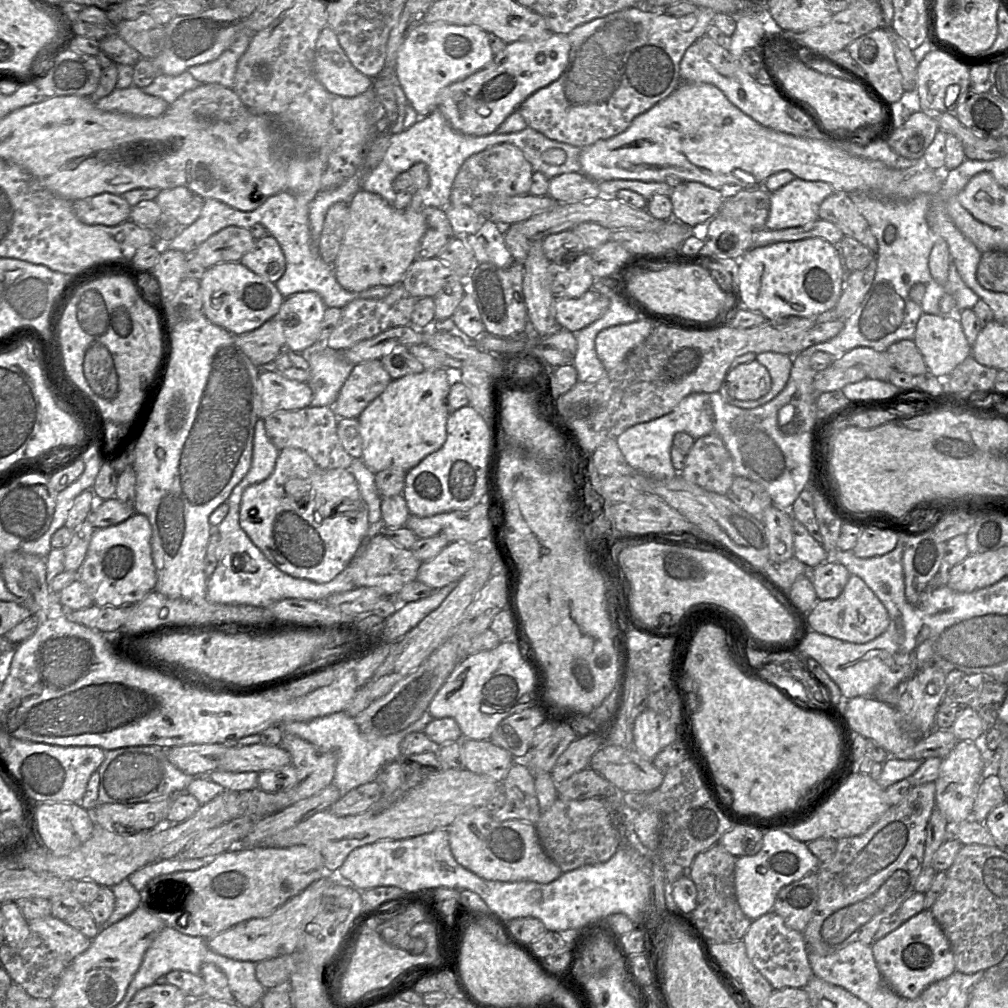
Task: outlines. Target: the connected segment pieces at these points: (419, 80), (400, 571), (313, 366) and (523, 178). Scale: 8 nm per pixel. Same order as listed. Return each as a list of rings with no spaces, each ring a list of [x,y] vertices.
[[[421,23],[411,30],[398,49],[395,74],[411,106],[425,117],[438,109],[440,94],[450,84],[482,69],[493,57],[488,33],[479,26]]]
[[[379,534],[366,538],[349,563],[353,568],[353,583],[355,587],[379,587],[389,597],[395,597],[401,588],[414,580],[422,561],[417,559],[410,549],[398,546],[386,536]]]
[[[311,350],[306,359],[310,366],[310,378],[308,385],[312,390],[312,407],[331,406],[336,400],[338,393],[350,375],[354,365],[348,362],[341,354],[342,351],[336,350]]]
[[[509,143],[494,145],[472,155],[463,163],[454,179],[449,205],[468,206],[484,220],[491,220],[493,198],[528,194],[532,174],[532,166],[520,149]]]

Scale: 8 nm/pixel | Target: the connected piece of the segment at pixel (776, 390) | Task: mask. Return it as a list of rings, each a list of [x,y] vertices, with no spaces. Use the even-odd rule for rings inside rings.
[[[763,352],[757,354],[756,359],[769,372],[771,377],[771,389],[762,398],[754,401],[739,401],[731,397],[727,391],[727,383],[724,380],[718,393],[724,402],[742,409],[753,409],[762,406],[775,398],[785,387],[792,368],[793,356],[775,353]]]

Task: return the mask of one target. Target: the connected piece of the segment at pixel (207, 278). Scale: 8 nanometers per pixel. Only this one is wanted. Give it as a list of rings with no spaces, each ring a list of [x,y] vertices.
[[[240,261],[209,267],[199,282],[204,316],[234,335],[261,327],[278,313],[285,299],[275,283],[257,275]]]

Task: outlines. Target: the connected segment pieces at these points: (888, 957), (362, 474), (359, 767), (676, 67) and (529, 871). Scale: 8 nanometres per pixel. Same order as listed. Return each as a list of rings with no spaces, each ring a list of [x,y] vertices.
[[[924,909],[871,946],[884,980],[904,999],[916,999],[930,984],[956,971],[950,943],[930,910]]]
[[[362,458],[353,459],[349,470],[358,483],[362,498],[368,505],[369,523],[381,520],[381,497],[377,492],[375,473],[364,464]]]
[[[340,711],[327,716],[314,718],[309,721],[292,721],[283,723],[282,730],[298,736],[316,747],[334,752],[337,756],[337,763],[332,785],[337,787],[341,796],[360,785],[375,780],[378,772],[388,763],[396,761],[400,753],[400,744],[410,733],[421,732],[434,718],[425,711],[422,716],[408,726],[406,729],[387,736],[365,735],[363,734],[354,718],[346,712]]]
[[[634,6],[577,26],[568,34],[570,52],[568,64],[564,72],[556,81],[530,95],[517,108],[517,111],[522,115],[528,127],[557,142],[584,148],[594,144],[598,140],[612,138],[625,131],[637,116],[664,100],[681,84],[679,74],[681,59],[687,48],[705,35],[707,28],[712,24],[715,14],[716,12],[712,9],[698,8],[697,11],[692,14],[683,17],[672,17],[662,10],[650,11],[642,6]]]
[[[478,807],[457,817],[446,829],[449,833],[450,849],[457,863],[482,879],[500,882],[532,881],[548,884],[562,874],[561,868],[542,848],[536,827],[531,823],[516,819],[498,822],[489,815],[489,811],[484,807]]]

